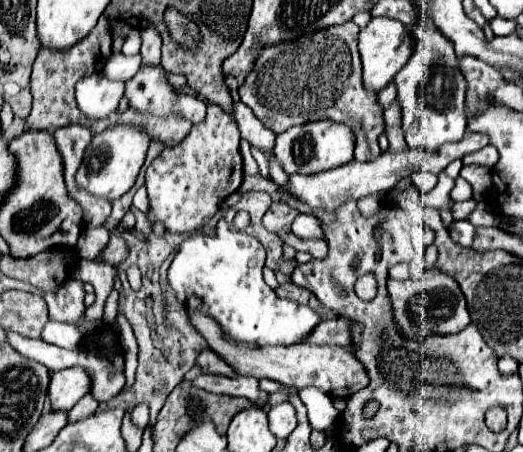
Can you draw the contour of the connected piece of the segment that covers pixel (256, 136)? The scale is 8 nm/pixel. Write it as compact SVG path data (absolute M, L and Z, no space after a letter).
M234 102L232 104L232 116L240 128L240 134L244 140L248 140L252 146L260 148L260 150L272 150L274 148L274 140L276 134L272 130L268 130L254 114L248 106L244 106L242 102Z

